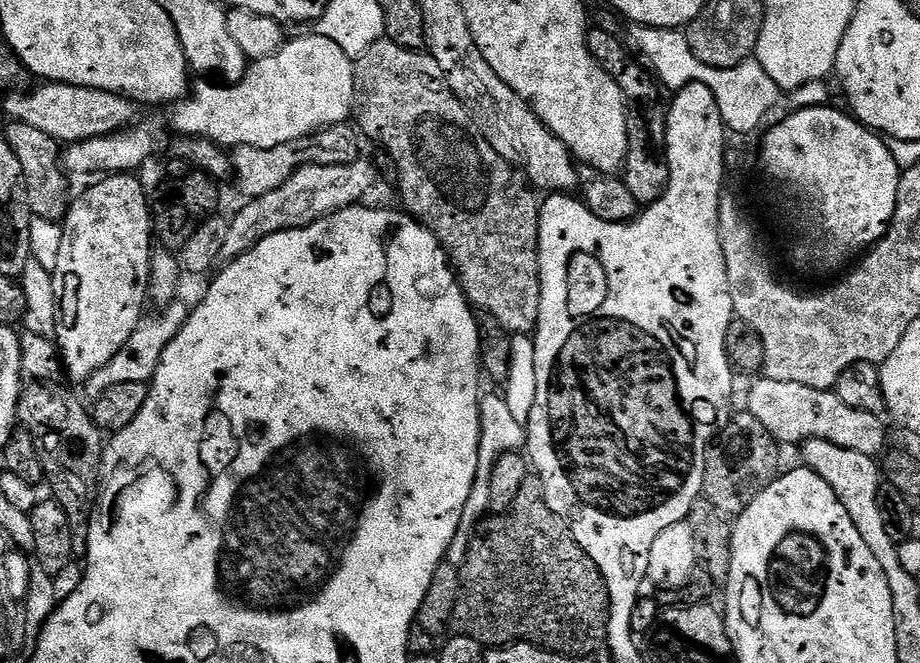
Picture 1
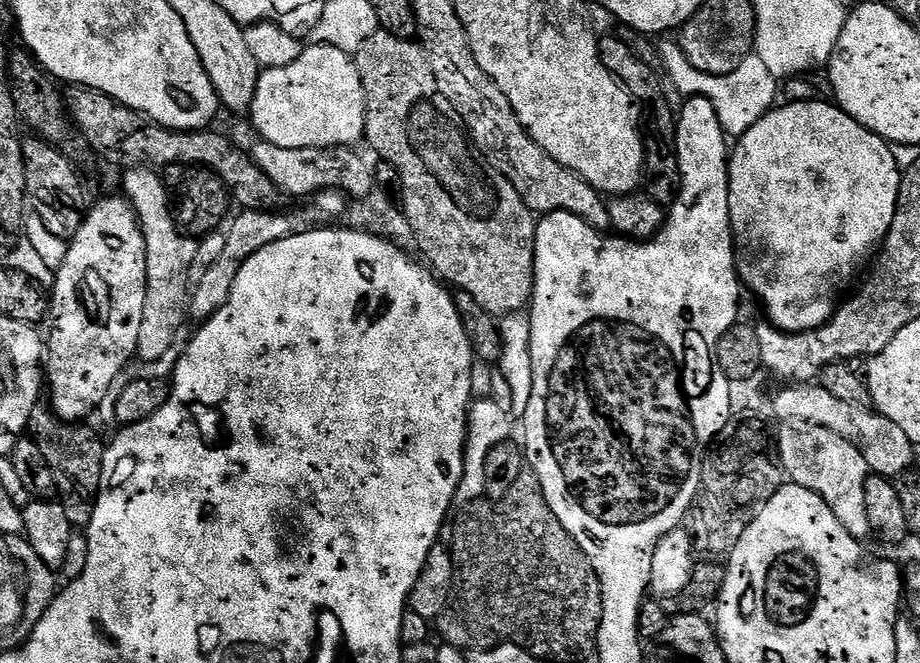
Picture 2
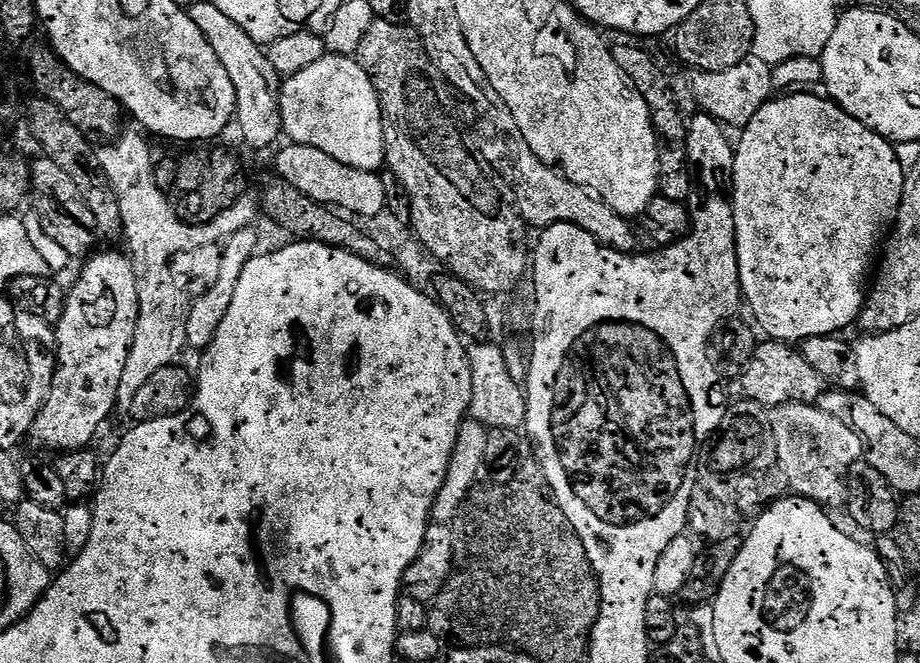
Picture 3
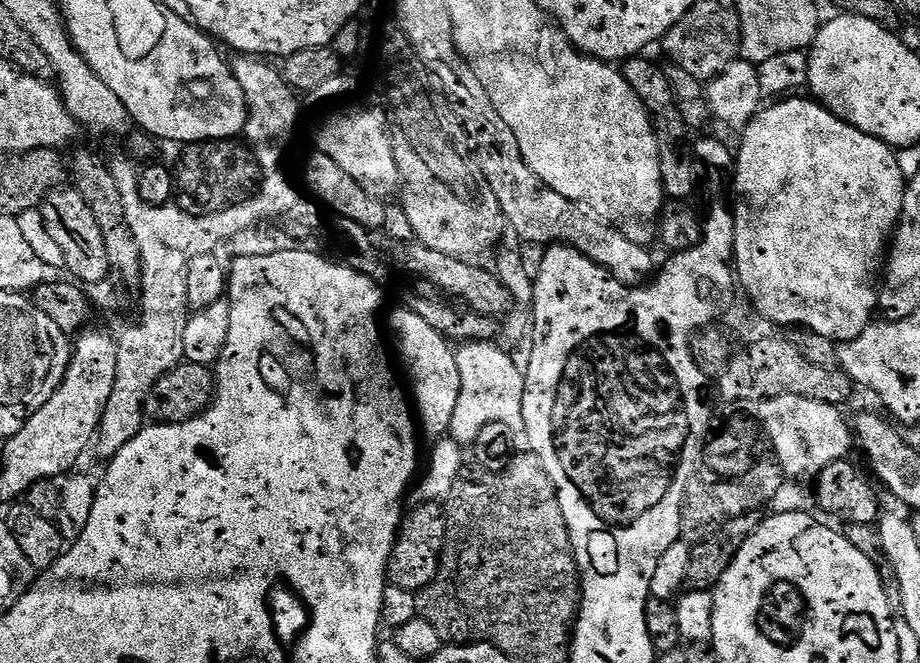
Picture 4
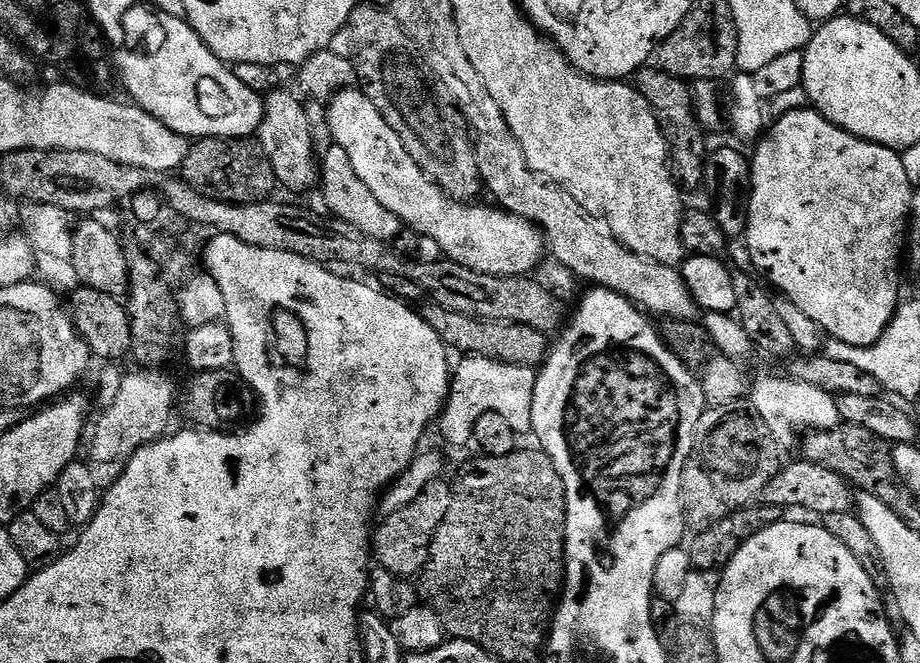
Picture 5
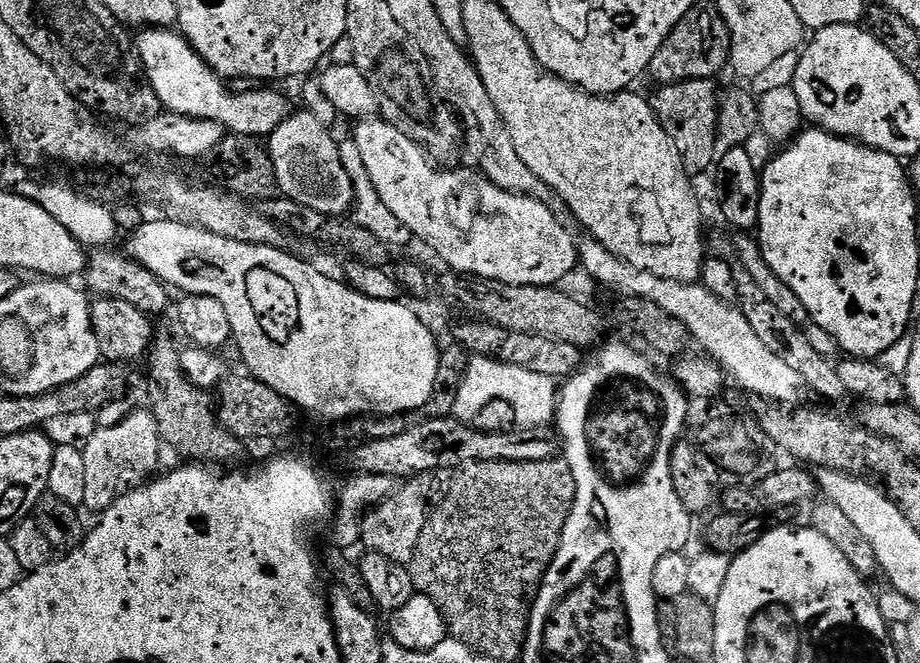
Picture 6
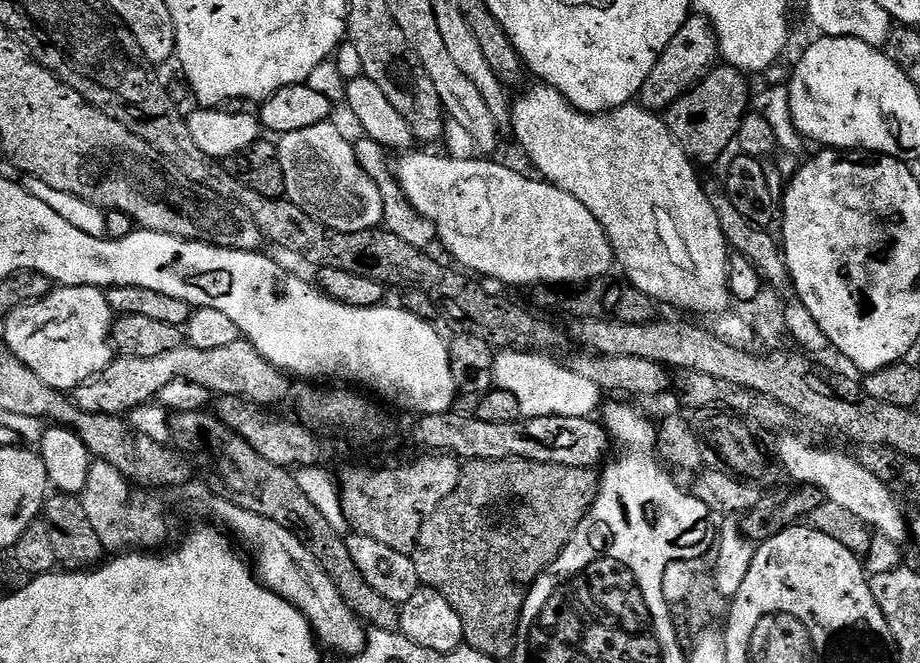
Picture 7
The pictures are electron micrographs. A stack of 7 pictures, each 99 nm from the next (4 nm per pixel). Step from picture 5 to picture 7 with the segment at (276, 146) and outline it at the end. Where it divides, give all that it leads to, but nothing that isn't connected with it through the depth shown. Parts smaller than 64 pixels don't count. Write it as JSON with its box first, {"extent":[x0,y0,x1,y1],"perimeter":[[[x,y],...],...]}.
{"extent":[278,122,383,232],"perimeter":[[[332,122],[309,126],[306,130],[285,132],[279,137],[278,147],[284,175],[284,196],[290,202],[294,202],[294,206],[306,210],[310,218],[322,222],[322,226],[326,226],[332,232],[357,232],[383,225],[382,194],[378,194],[378,186],[374,186],[366,170],[358,166],[353,141],[348,141]]]}

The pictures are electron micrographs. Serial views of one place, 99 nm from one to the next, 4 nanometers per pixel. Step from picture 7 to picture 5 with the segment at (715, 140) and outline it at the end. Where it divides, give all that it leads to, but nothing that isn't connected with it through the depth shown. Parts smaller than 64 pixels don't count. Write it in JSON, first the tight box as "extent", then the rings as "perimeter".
{"extent":[634,66,706,193],"perimeter":[[[658,66],[641,68],[634,77],[634,87],[642,94],[642,98],[646,98],[660,124],[664,141],[668,143],[668,158],[676,187],[685,193],[694,191],[704,180],[704,168],[706,172],[706,152],[704,156],[706,132],[694,114],[691,87]]]}

